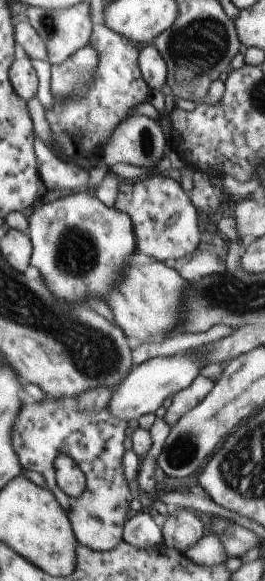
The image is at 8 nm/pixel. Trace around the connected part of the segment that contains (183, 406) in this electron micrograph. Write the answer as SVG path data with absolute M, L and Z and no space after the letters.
M198 375L190 387L174 393L166 404L166 414L164 421L168 423L168 427L172 427L178 423L178 419L187 411L194 409L205 397L210 393L215 382L204 375Z

